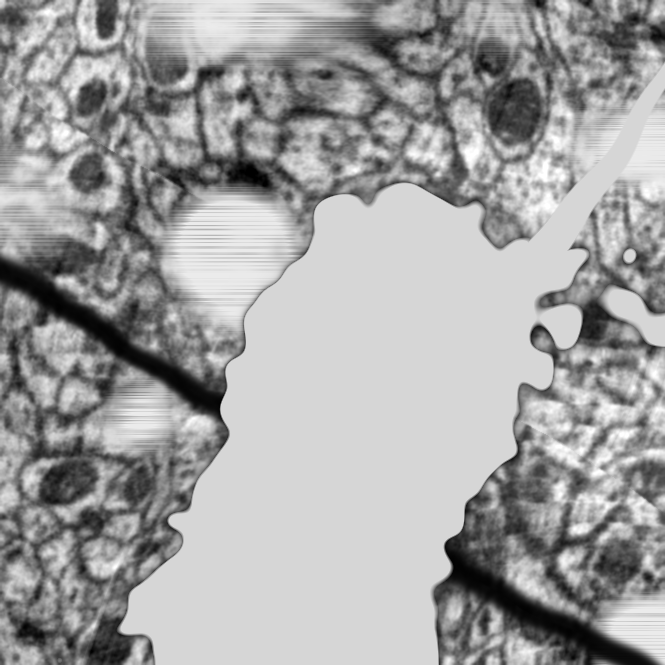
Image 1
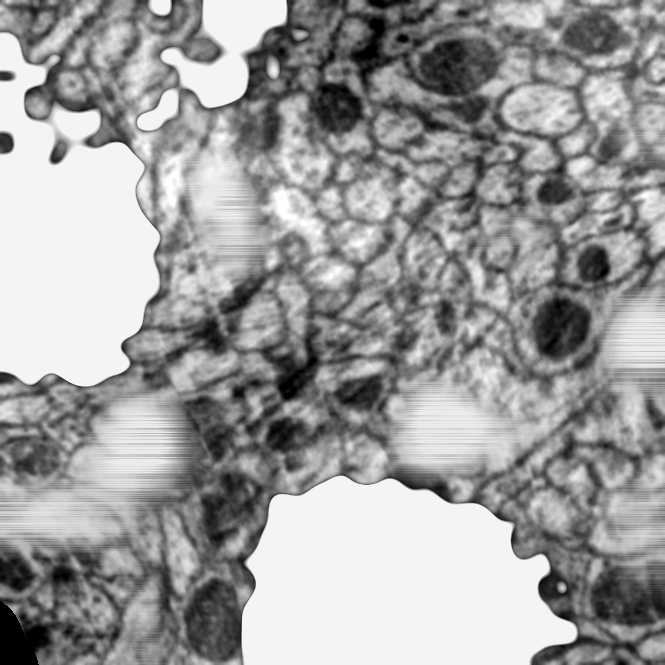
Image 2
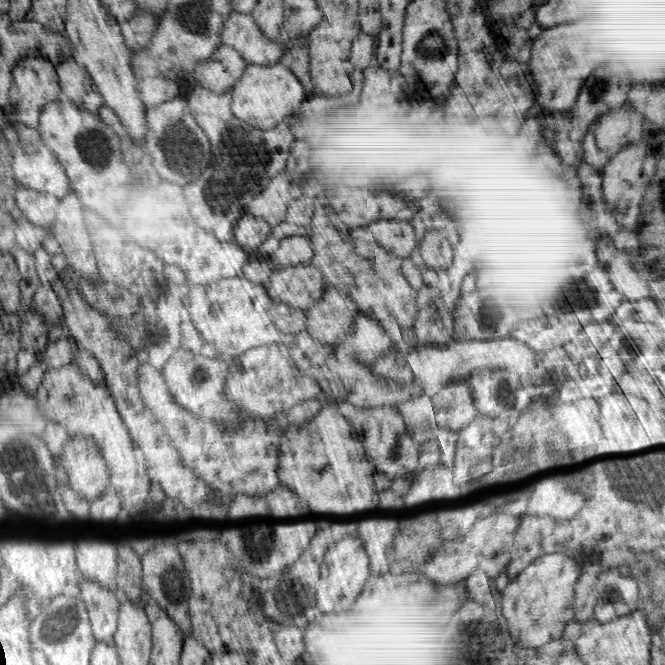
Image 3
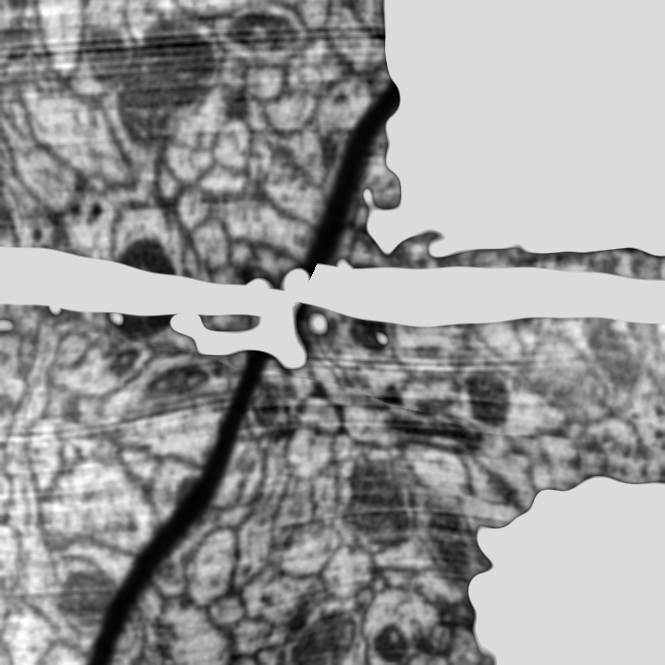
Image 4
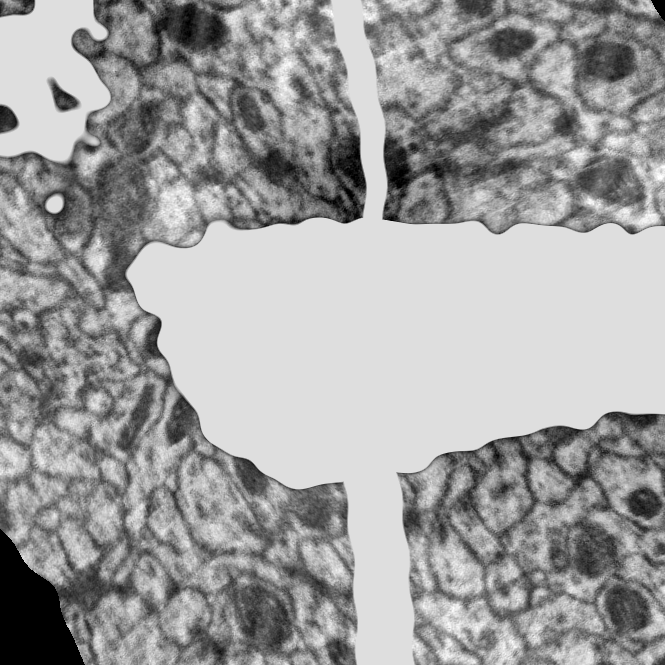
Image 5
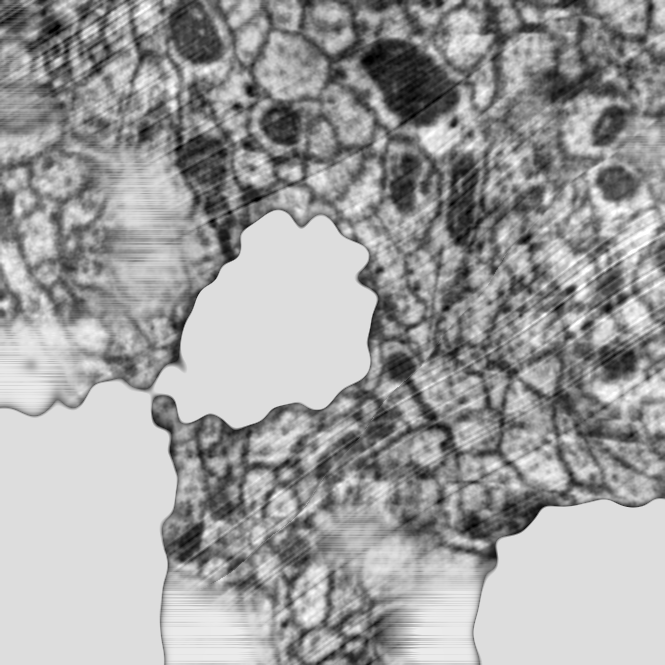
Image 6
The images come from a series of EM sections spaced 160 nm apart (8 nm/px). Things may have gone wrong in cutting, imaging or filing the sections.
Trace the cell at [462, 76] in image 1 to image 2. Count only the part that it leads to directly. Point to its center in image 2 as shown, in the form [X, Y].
[590, 224]

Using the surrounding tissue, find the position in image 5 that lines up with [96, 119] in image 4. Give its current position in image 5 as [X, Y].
[76, 265]

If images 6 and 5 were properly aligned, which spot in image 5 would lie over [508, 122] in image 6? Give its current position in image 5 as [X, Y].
[303, 19]

